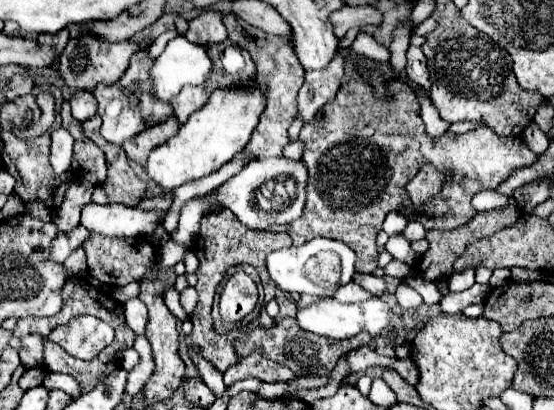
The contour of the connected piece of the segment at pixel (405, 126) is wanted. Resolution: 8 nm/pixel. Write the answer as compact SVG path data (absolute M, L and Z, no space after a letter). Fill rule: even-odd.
M349 79L341 85L339 93L335 95L333 101L325 103L317 115L303 125L299 133L299 141L303 141L303 155L301 161L307 167L307 203L301 219L291 223L291 239L293 245L303 245L315 237L327 237L327 239L337 239L349 245L349 249L355 251L357 261L355 269L359 273L373 273L377 269L377 247L375 239L377 233L381 231L381 225L387 217L387 213L397 211L407 217L407 221L419 221L425 229L441 229L441 231L451 231L467 221L471 221L477 211L471 205L471 197L483 189L497 189L505 177L509 177L515 169L529 167L537 159L537 155L529 153L527 145L523 139L517 137L501 137L489 127L481 127L477 131L465 133L465 135L455 135L451 131L445 131L441 137L429 137L425 131L425 123L419 117L419 103L413 95L413 91L399 83L393 81L393 89L397 89L397 101L389 105L389 101L377 101L369 89L365 89L365 83L359 79ZM431 163L445 175L445 183L441 191L429 199L427 203L415 205L409 195L405 185L419 173L419 169Z

